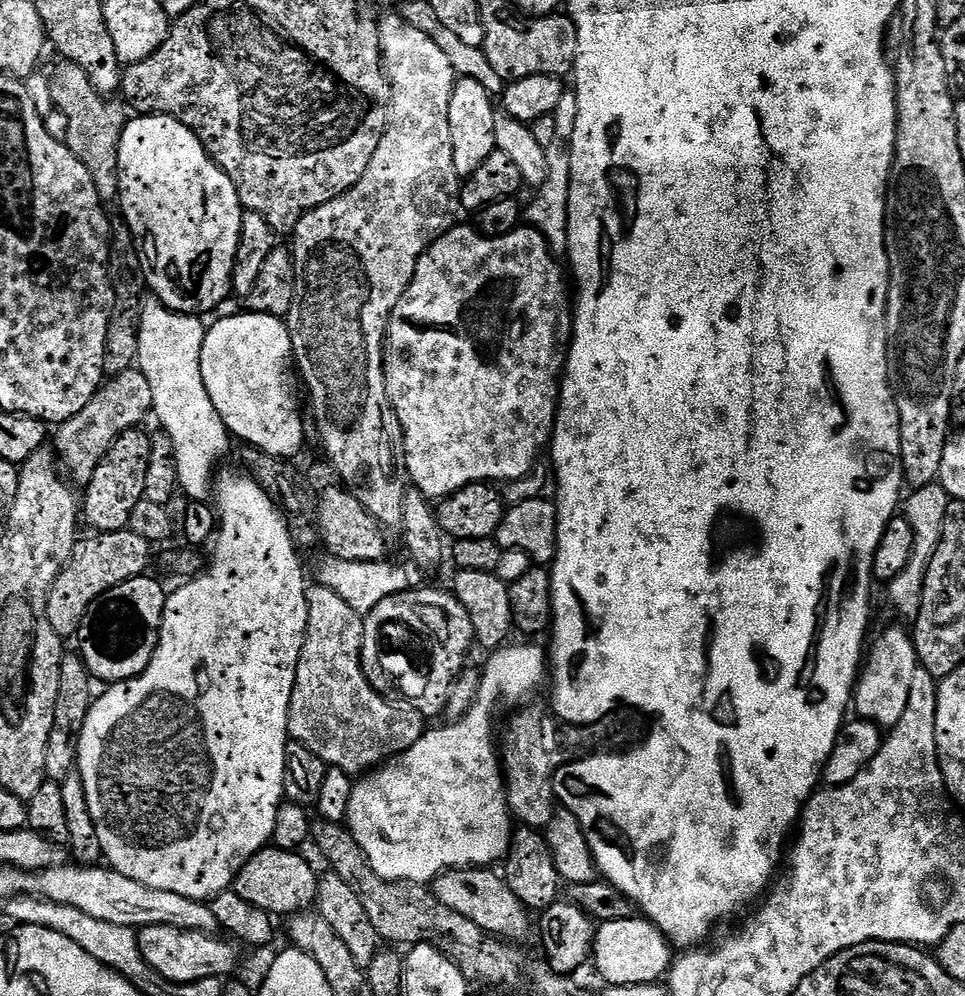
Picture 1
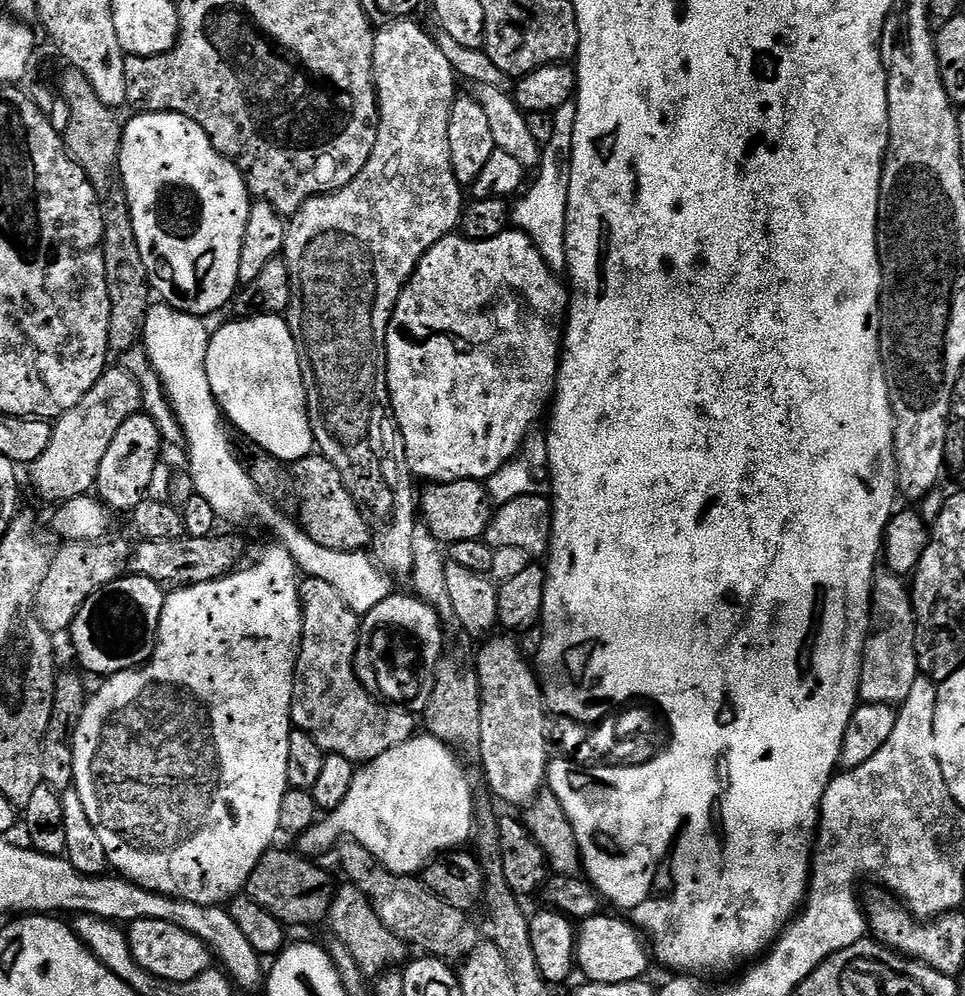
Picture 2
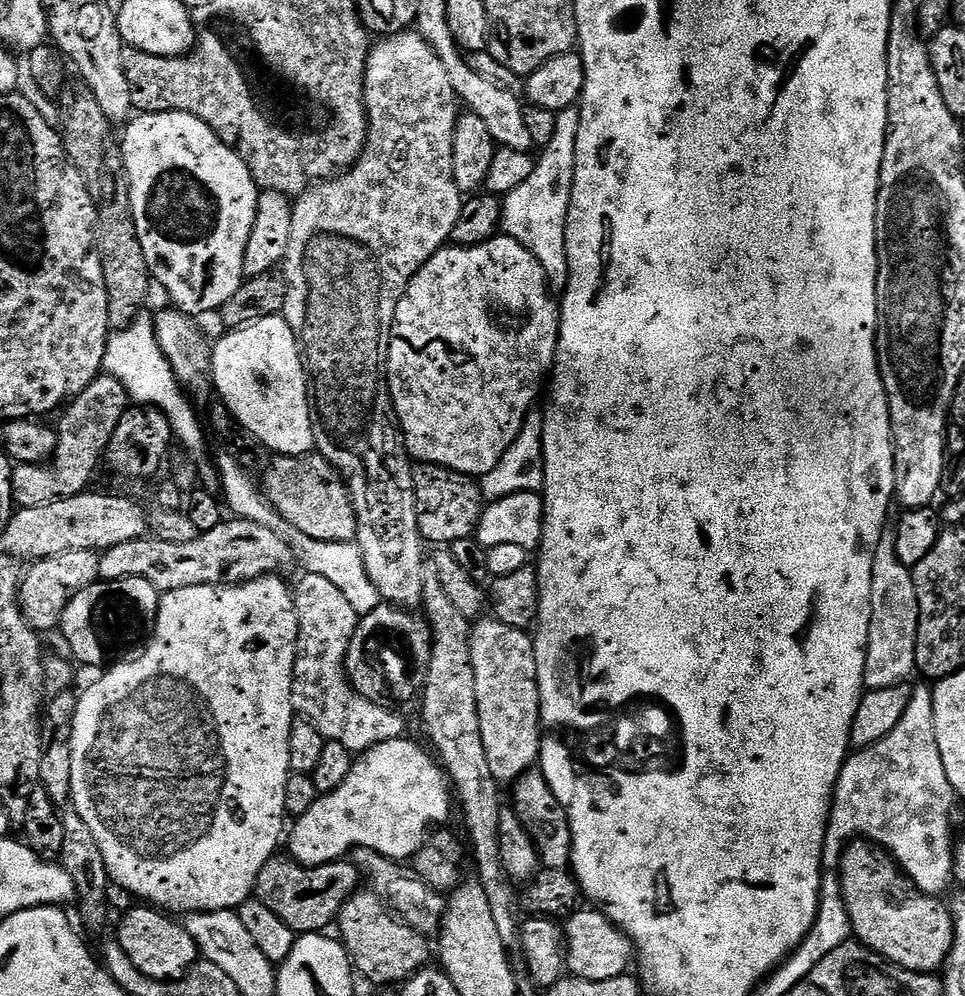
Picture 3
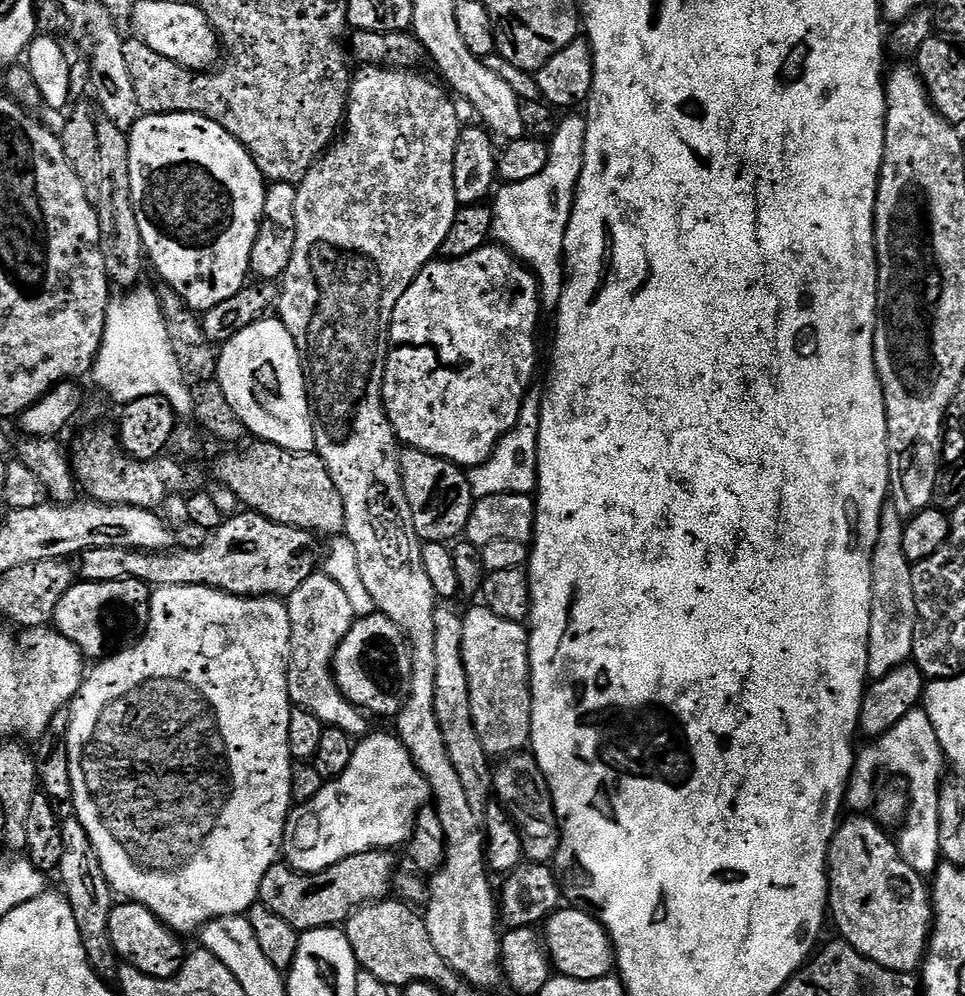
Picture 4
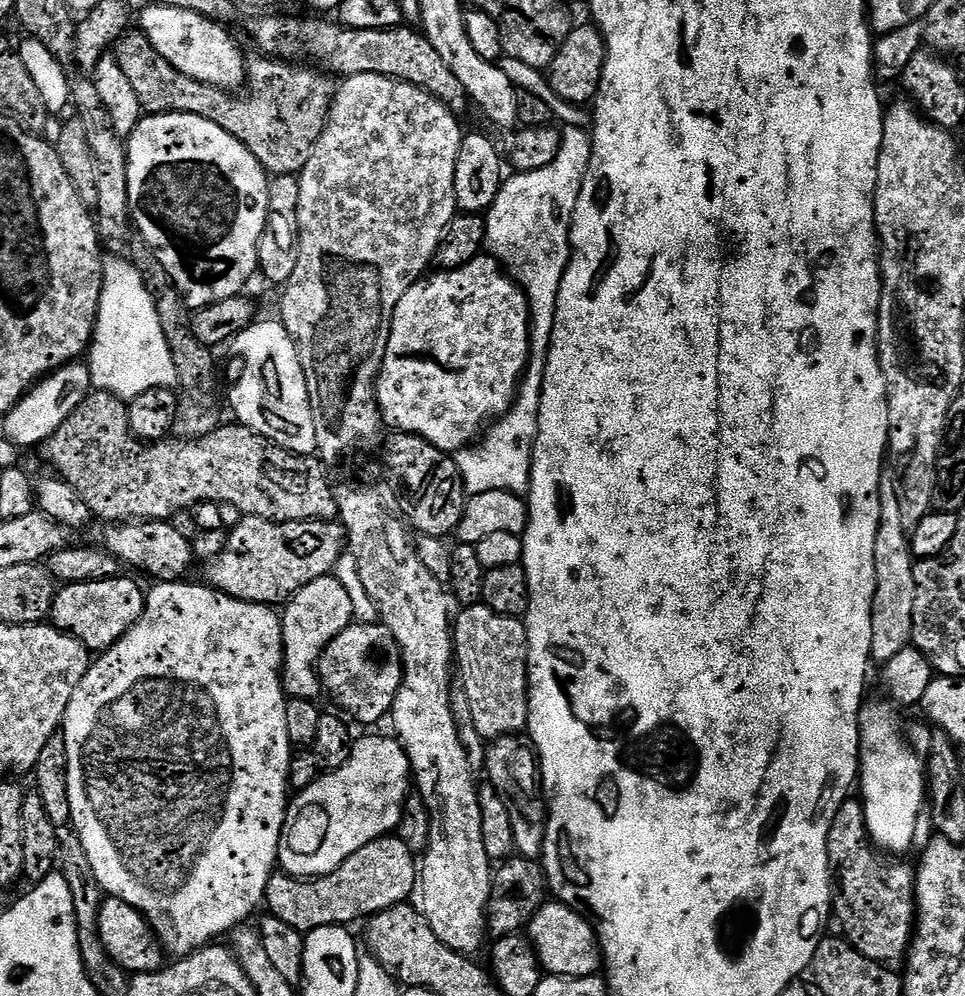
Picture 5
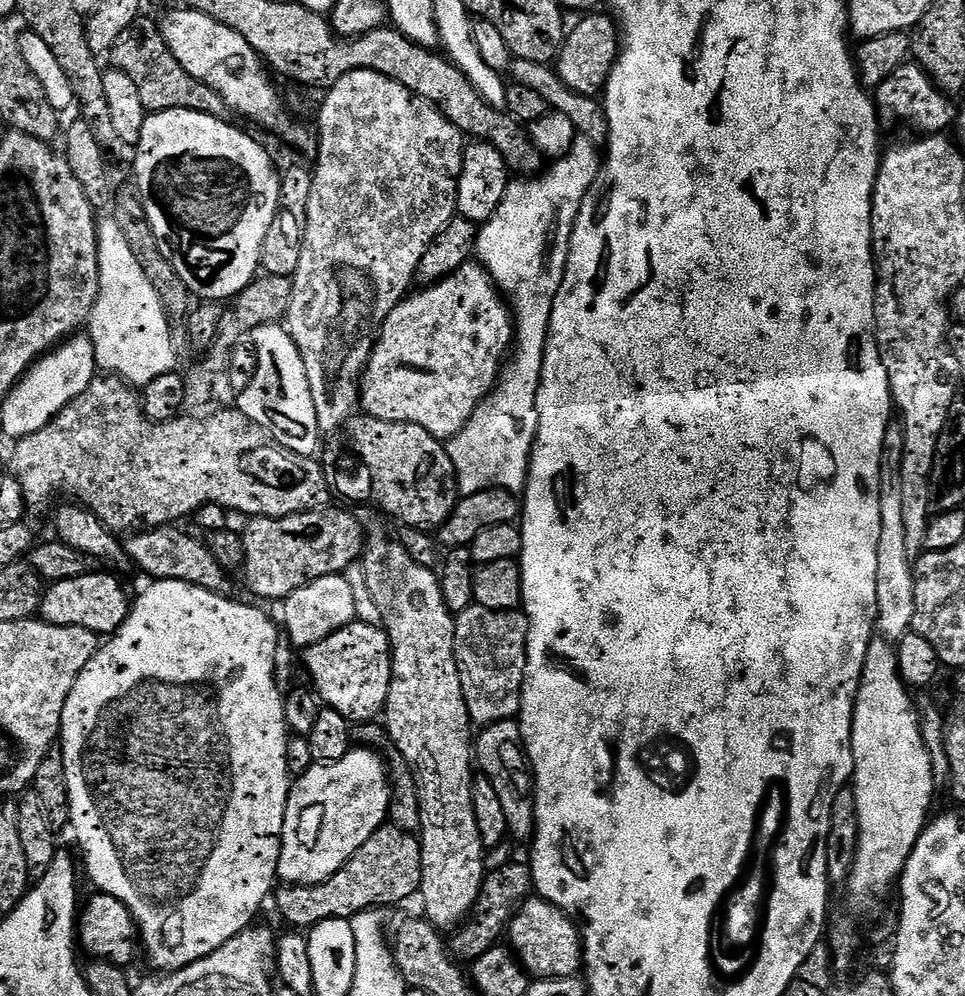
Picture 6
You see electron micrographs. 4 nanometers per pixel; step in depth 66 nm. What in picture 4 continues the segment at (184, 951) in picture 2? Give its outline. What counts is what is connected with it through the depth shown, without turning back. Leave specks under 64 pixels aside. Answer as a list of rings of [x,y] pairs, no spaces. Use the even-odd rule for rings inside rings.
[[[120,902],[110,914],[110,942],[125,965],[142,970],[142,974],[165,980],[180,973],[186,951],[179,935],[163,924],[146,906]]]

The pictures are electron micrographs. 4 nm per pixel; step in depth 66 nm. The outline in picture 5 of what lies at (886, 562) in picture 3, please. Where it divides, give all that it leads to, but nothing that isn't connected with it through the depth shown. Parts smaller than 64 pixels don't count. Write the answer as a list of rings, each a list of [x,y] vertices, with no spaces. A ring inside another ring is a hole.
[[[885,474],[880,478],[880,521],[878,538],[874,538],[874,574],[876,589],[872,599],[872,660],[883,662],[894,658],[898,650],[909,647],[912,638],[912,619],[914,618],[914,570],[912,565],[912,545],[909,533],[902,526],[902,510],[898,507],[898,494],[894,494],[894,478]]]

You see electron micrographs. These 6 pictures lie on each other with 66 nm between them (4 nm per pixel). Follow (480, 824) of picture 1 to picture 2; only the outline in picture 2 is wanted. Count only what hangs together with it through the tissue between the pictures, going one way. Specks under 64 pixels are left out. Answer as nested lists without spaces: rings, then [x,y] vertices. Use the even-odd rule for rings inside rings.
[[[417,734],[402,746],[394,746],[394,750],[386,750],[386,754],[378,754],[378,758],[359,765],[342,806],[305,828],[298,838],[299,851],[309,858],[316,858],[323,848],[330,847],[332,843],[333,847],[341,838],[351,838],[370,850],[373,858],[395,876],[416,876],[429,860],[446,852],[463,849],[467,845],[464,843],[473,839],[478,807],[472,797],[472,780],[463,762],[455,755],[459,756],[438,738]]]

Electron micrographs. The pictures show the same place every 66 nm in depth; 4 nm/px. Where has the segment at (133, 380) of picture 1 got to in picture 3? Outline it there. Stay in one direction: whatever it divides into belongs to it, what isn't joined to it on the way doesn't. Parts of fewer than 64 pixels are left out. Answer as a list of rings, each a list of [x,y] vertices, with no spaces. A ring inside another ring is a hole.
[[[101,374],[97,376],[94,382],[90,382],[90,386],[86,386],[86,390],[82,390],[82,394],[75,396],[63,409],[63,412],[65,411],[64,417],[61,418],[60,424],[58,423],[58,446],[56,447],[54,462],[49,463],[47,466],[20,462],[13,467],[12,498],[15,507],[21,509],[42,506],[67,496],[76,496],[79,492],[85,491],[91,485],[88,483],[91,482],[96,467],[102,464],[105,459],[108,443],[114,434],[114,430],[118,430],[118,422],[122,422],[122,414],[126,414],[129,407],[130,397],[127,394],[126,386],[118,378]]]

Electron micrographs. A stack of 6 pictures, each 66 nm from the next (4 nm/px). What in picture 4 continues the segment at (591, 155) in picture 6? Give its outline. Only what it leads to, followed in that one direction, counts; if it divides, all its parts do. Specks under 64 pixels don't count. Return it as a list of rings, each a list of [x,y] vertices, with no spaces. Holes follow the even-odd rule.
[[[568,114],[568,116],[559,121],[556,125],[556,132],[550,138],[548,144],[548,161],[546,167],[539,173],[534,174],[534,178],[526,178],[526,182],[514,182],[513,184],[504,184],[503,187],[495,193],[494,201],[491,205],[492,210],[492,236],[494,237],[495,243],[499,247],[508,249],[513,256],[524,261],[529,268],[532,269],[532,273],[536,275],[536,279],[540,282],[540,302],[545,309],[555,310],[560,304],[560,299],[564,293],[564,281],[566,279],[566,261],[564,258],[564,243],[566,242],[566,230],[568,229],[568,223],[570,222],[570,214],[572,213],[572,203],[576,201],[576,184],[580,181],[580,175],[582,174],[582,166],[584,165],[584,147],[586,146],[586,126],[588,125],[587,119],[583,115],[572,116],[576,114]],[[529,391],[528,397],[520,411],[520,420],[512,431],[507,432],[492,451],[490,459],[468,472],[468,481],[472,487],[473,497],[479,498],[490,494],[503,492],[522,492],[532,494],[536,492],[538,478],[538,430],[540,429],[540,402],[542,396],[539,391]]]

